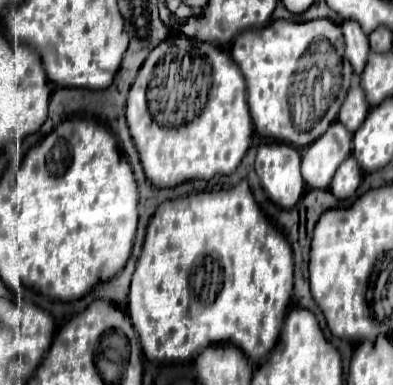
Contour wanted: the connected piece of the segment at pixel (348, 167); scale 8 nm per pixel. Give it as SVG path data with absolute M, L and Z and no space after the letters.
M350 155L340 163L340 167L330 183L330 191L338 199L348 199L354 195L360 181L362 181L362 169L358 167L358 161L354 159L354 155Z

